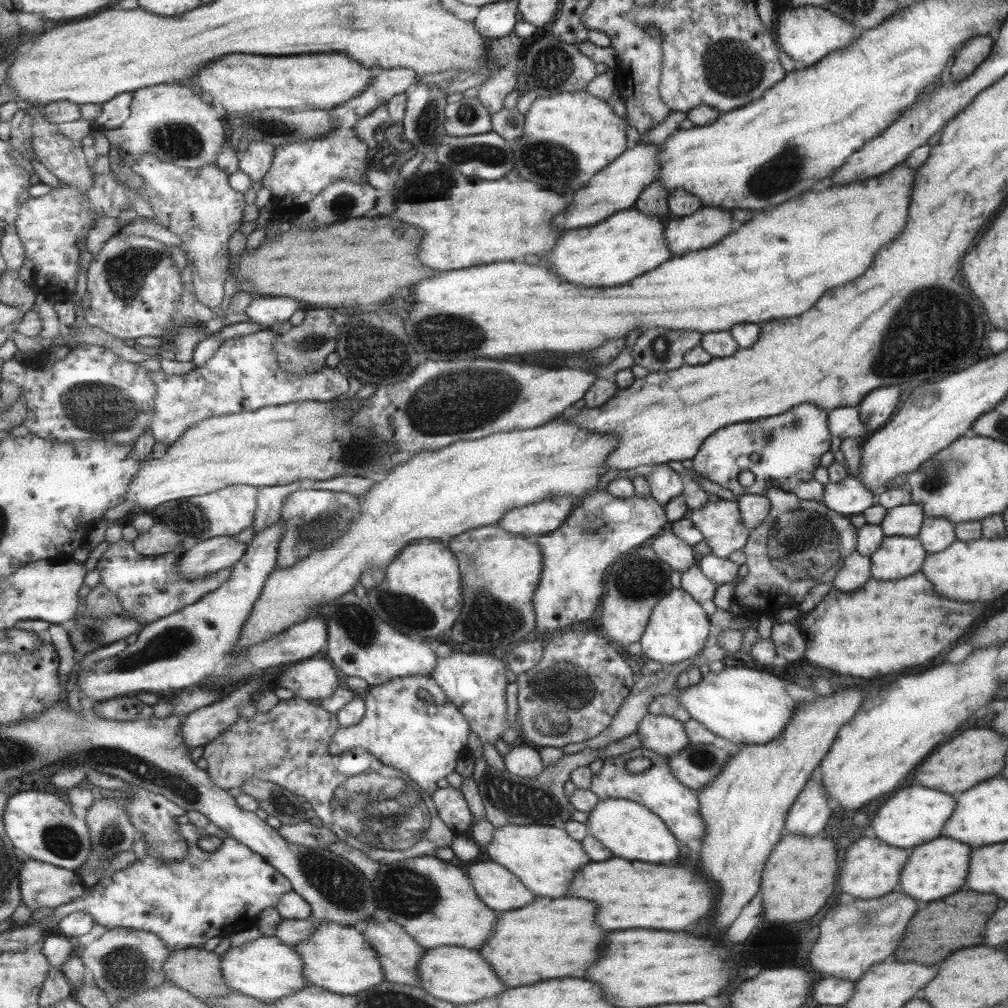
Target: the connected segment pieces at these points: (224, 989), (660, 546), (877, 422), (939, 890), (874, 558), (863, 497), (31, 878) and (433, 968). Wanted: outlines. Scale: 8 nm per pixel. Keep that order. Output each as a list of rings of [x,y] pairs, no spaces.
[[[201,947],[174,951],[165,970],[173,984],[187,989],[203,1002],[230,996],[234,988],[227,984],[223,972],[224,956]]]
[[[672,530],[655,536],[649,545],[661,560],[681,574],[698,561],[693,547],[673,534]]]
[[[888,386],[888,388],[876,388],[876,392],[870,392],[858,404],[858,417],[868,430],[874,431],[884,426],[897,412],[898,394],[900,386]]]
[[[948,837],[935,838],[914,847],[900,876],[900,886],[908,896],[924,902],[938,901],[945,896],[960,891],[966,884],[968,860],[973,848]]]
[[[885,536],[884,542],[880,545],[880,548],[869,557],[872,562],[870,572],[876,580],[898,580],[910,576],[923,568],[925,559],[929,556],[918,537]]]
[[[850,474],[842,482],[830,481],[825,485],[822,504],[837,514],[852,516],[863,514],[870,506],[877,505],[877,496],[858,477]]]
[[[31,858],[22,870],[23,902],[32,910],[57,909],[86,894],[80,871]]]
[[[441,946],[426,951],[421,963],[421,986],[433,996],[458,1006],[474,1004],[501,996],[508,988],[480,950],[458,946]]]

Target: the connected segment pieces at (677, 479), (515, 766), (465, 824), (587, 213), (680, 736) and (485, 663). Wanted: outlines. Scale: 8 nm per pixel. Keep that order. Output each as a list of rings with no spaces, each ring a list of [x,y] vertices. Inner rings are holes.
[[[668,463],[657,464],[650,474],[646,474],[646,480],[649,482],[651,497],[661,506],[683,494],[685,488],[685,478],[668,466]]]
[[[530,744],[512,748],[504,760],[507,770],[518,776],[536,778],[547,770],[547,764],[541,751],[532,748]]]
[[[439,788],[431,793],[436,801],[442,818],[454,829],[457,834],[471,834],[473,830],[474,811],[461,788]]]
[[[639,144],[634,148],[628,148],[623,155],[598,171],[589,181],[586,188],[576,192],[576,198],[570,203],[566,211],[556,215],[554,224],[560,230],[572,230],[582,227],[594,226],[603,223],[616,212],[627,211],[636,205],[640,192],[648,187],[648,184],[656,181],[660,173],[660,160],[657,158],[659,145]]]
[[[648,713],[641,721],[636,732],[642,747],[670,757],[690,744],[684,722],[666,715]]]
[[[454,652],[440,659],[433,677],[443,685],[448,696],[460,705],[464,714],[471,721],[472,728],[481,738],[482,742],[488,742],[495,746],[498,738],[504,736],[508,728],[520,728],[518,721],[508,720],[508,676],[506,670],[509,669],[507,656],[498,658],[490,654],[468,654],[468,652]]]

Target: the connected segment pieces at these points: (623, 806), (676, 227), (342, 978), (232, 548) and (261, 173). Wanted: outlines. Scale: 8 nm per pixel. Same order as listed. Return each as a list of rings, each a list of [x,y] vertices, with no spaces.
[[[600,799],[598,805],[589,812],[588,828],[608,850],[626,860],[641,860],[654,864],[668,864],[678,858],[679,841],[667,824],[642,804],[628,799]]]
[[[703,205],[694,214],[668,218],[664,242],[673,256],[710,248],[730,234],[733,219],[732,209]]]
[[[332,921],[320,922],[316,935],[297,946],[304,956],[305,976],[311,985],[327,988],[344,995],[358,995],[364,990],[378,987],[387,980],[387,973],[380,960],[380,952],[368,942],[363,927],[344,925]]]
[[[220,536],[199,541],[185,553],[180,571],[186,579],[208,577],[226,568],[235,568],[248,550],[248,543],[238,537]]]
[[[253,140],[249,149],[241,154],[241,170],[247,173],[252,181],[263,181],[276,161],[277,148],[272,142]]]

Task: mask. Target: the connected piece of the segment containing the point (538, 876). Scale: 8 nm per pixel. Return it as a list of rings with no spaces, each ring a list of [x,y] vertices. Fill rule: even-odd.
[[[508,824],[501,826],[496,831],[496,839],[492,840],[492,843],[485,848],[485,858],[492,858],[494,861],[499,862],[515,872],[522,878],[524,884],[528,885],[528,888],[532,889],[532,892],[536,892],[540,897],[552,897],[552,898],[564,898],[568,896],[568,890],[578,874],[578,870],[582,866],[592,862],[590,854],[584,842],[576,840],[575,837],[568,832],[568,829],[555,827],[552,825],[520,825],[520,824]]]

